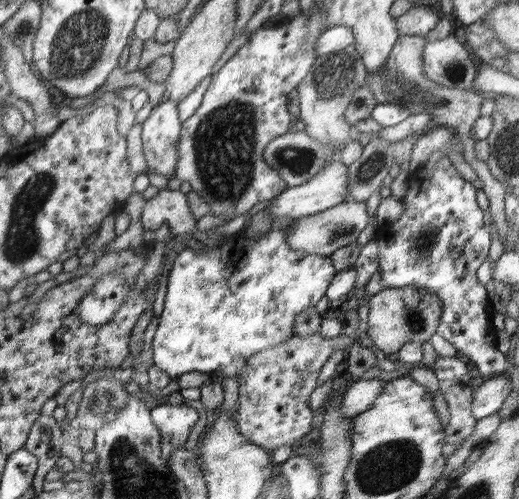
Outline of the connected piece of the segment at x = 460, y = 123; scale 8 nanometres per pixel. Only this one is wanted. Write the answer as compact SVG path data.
M400 35L384 69L367 74L365 85L371 88L377 102L403 106L411 114L430 113L433 126L449 127L460 138L468 138L474 123L481 117L480 107L485 96L476 93L473 88L446 88L430 81L422 68L426 44L422 37Z

